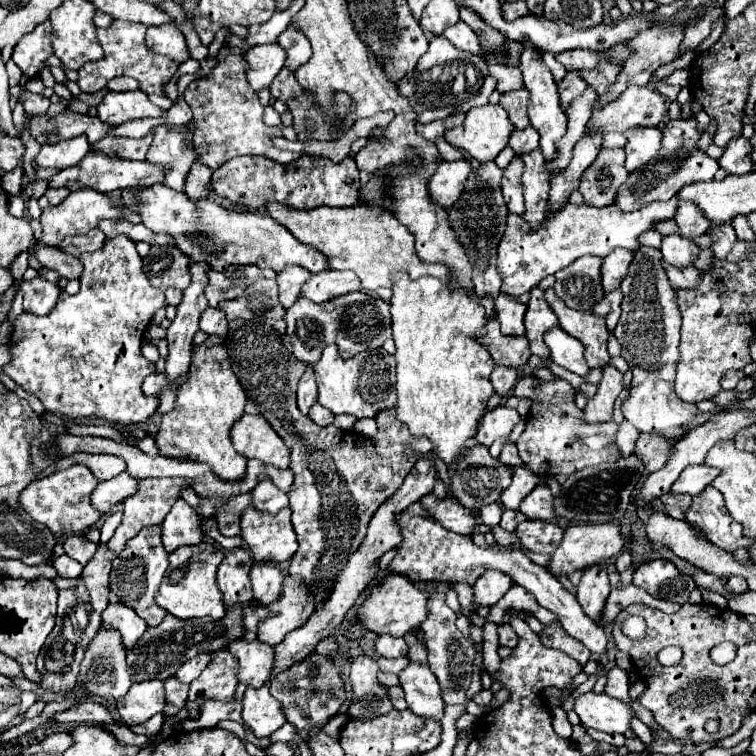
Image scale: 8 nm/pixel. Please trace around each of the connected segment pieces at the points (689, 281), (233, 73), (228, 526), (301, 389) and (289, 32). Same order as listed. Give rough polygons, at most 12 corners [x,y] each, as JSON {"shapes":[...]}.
{"shapes":[[[667,263],[673,289],[693,289],[701,283],[695,267],[677,269]],[[231,53],[185,89],[211,169],[237,155],[293,163]],[[249,493],[231,497],[215,517],[226,537],[240,535],[241,513]],[[307,367],[297,387],[297,403],[307,415],[317,401],[317,377]],[[289,25],[277,43],[285,49],[285,67],[297,71],[311,57],[309,39]]]}

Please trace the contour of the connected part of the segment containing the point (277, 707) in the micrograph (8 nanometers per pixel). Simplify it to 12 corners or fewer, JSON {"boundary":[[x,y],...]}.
{"boundary":[[247,687],[243,721],[269,737],[287,719],[269,687]]}

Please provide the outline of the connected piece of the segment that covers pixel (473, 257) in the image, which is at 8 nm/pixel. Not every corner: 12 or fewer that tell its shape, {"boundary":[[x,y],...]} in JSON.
{"boundary":[[471,169],[447,209],[477,295],[497,297],[503,169]]}

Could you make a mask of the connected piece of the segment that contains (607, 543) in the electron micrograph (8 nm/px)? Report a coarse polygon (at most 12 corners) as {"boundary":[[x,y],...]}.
{"boundary":[[573,525],[547,569],[555,577],[617,557],[619,525]]}

